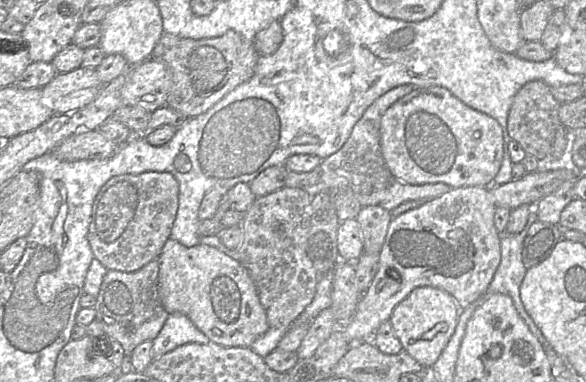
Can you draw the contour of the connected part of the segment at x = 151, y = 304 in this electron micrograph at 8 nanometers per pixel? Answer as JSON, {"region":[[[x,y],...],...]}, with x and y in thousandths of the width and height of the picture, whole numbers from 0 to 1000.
{"region":[[[265,675],[227,712],[184,707],[176,728],[160,801],[164,838],[176,853],[176,893],[196,887],[208,906],[213,929],[222,929],[242,895],[261,893],[288,825],[271,783],[270,712],[271,683]]]}

